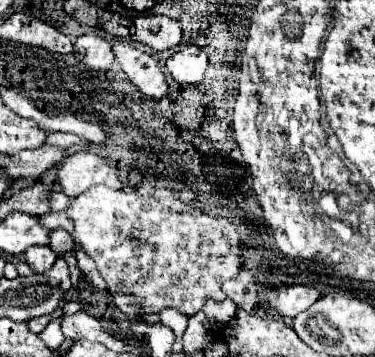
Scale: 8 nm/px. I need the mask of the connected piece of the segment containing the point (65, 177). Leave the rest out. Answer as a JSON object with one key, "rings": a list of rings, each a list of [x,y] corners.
{"rings":[[[80,151],[64,159],[64,163],[58,167],[58,183],[68,197],[78,197],[92,185],[122,189],[122,183],[112,167],[88,151]]]}

